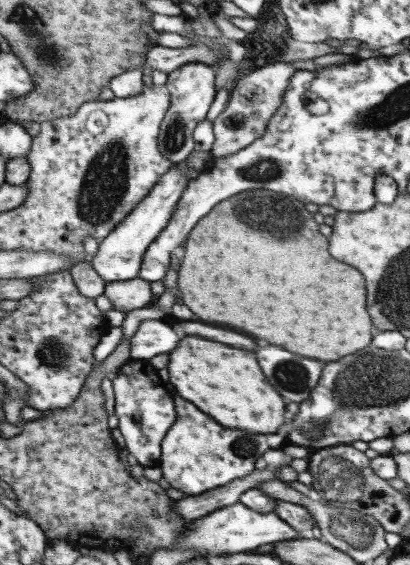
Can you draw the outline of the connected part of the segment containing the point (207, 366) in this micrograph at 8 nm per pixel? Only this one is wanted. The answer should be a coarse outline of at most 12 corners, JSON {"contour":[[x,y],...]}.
{"contour":[[186,335],[182,399],[228,429],[276,433],[284,403],[254,355]]}

